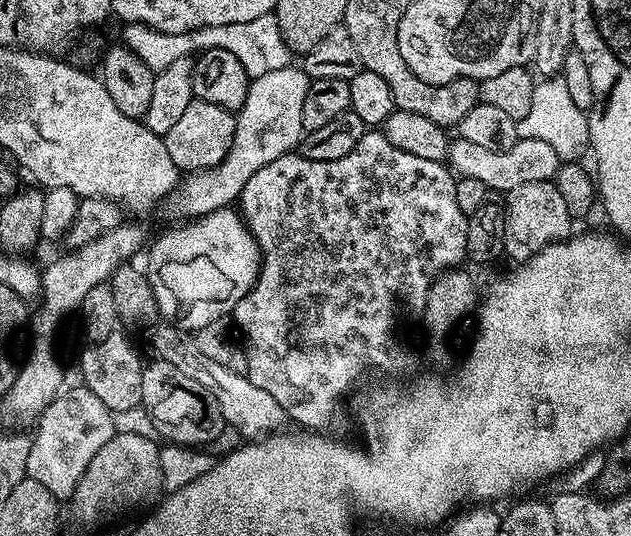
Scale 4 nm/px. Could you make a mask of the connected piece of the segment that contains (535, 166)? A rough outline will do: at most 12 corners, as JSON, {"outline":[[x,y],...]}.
{"outline":[[460,138],[448,167],[494,193],[553,180],[563,161],[547,142],[487,150]]}

